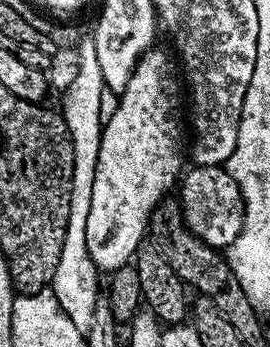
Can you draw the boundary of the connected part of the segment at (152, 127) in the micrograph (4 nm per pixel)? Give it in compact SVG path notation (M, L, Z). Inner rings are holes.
M151 48L143 54L128 84L120 92L119 98L122 99L119 100L118 107L111 114L109 111L102 127L96 176L90 185L90 207L86 225L86 247L95 267L102 272L116 271L137 255L138 248L145 239L142 237L147 237L148 234L150 213L173 191L170 190L173 186L175 189L184 170L184 142L182 146L182 138L178 135L178 117L181 114L183 117L184 114L184 90L180 85L175 59L171 55L170 58L157 48Z

